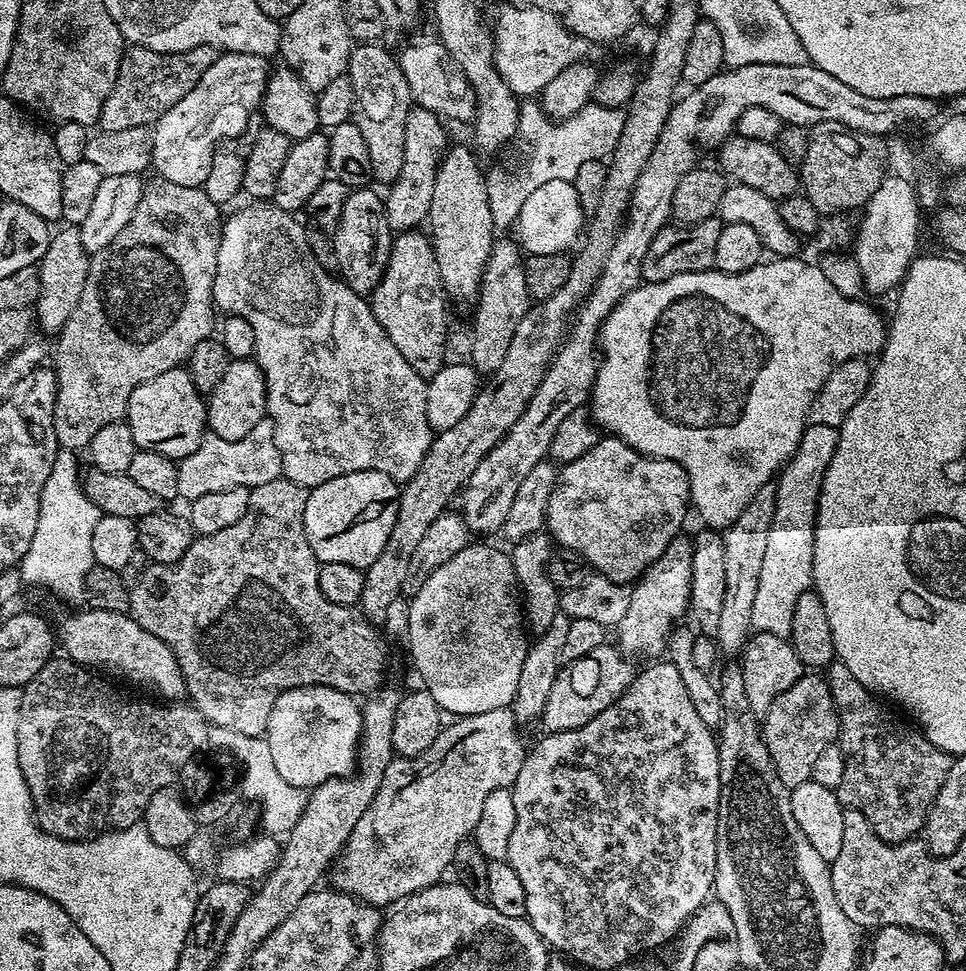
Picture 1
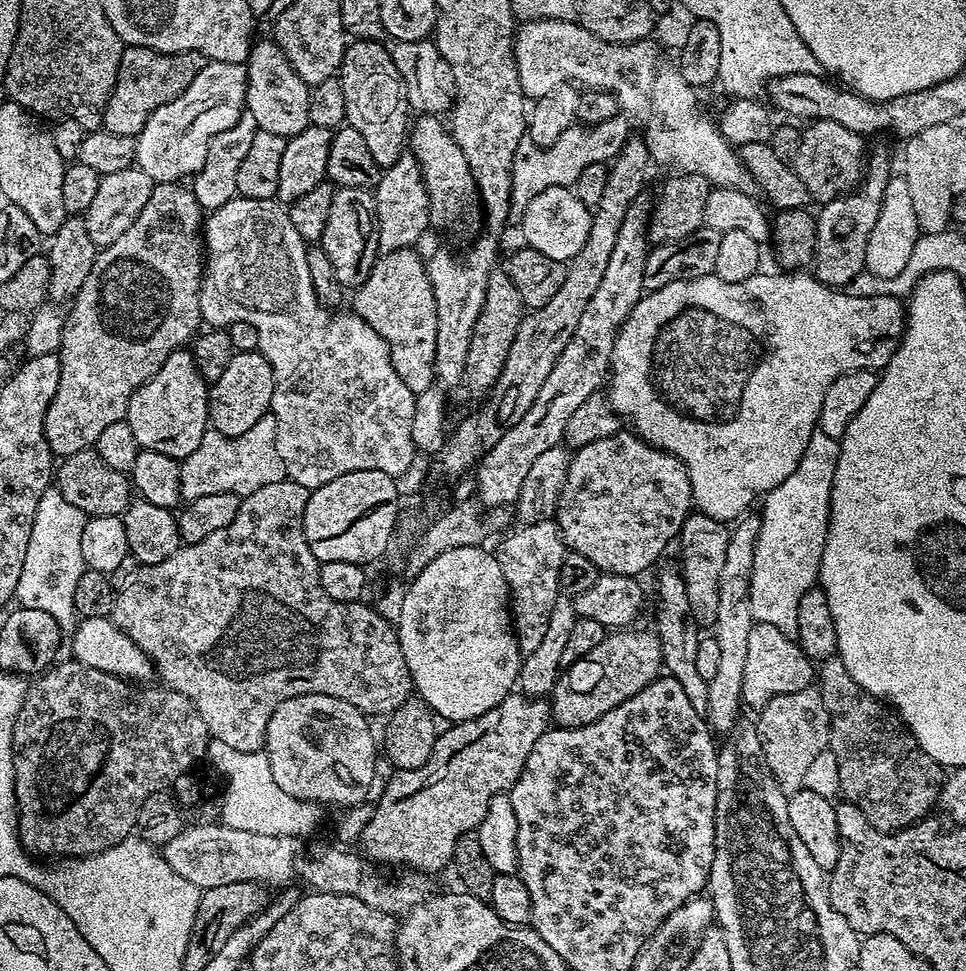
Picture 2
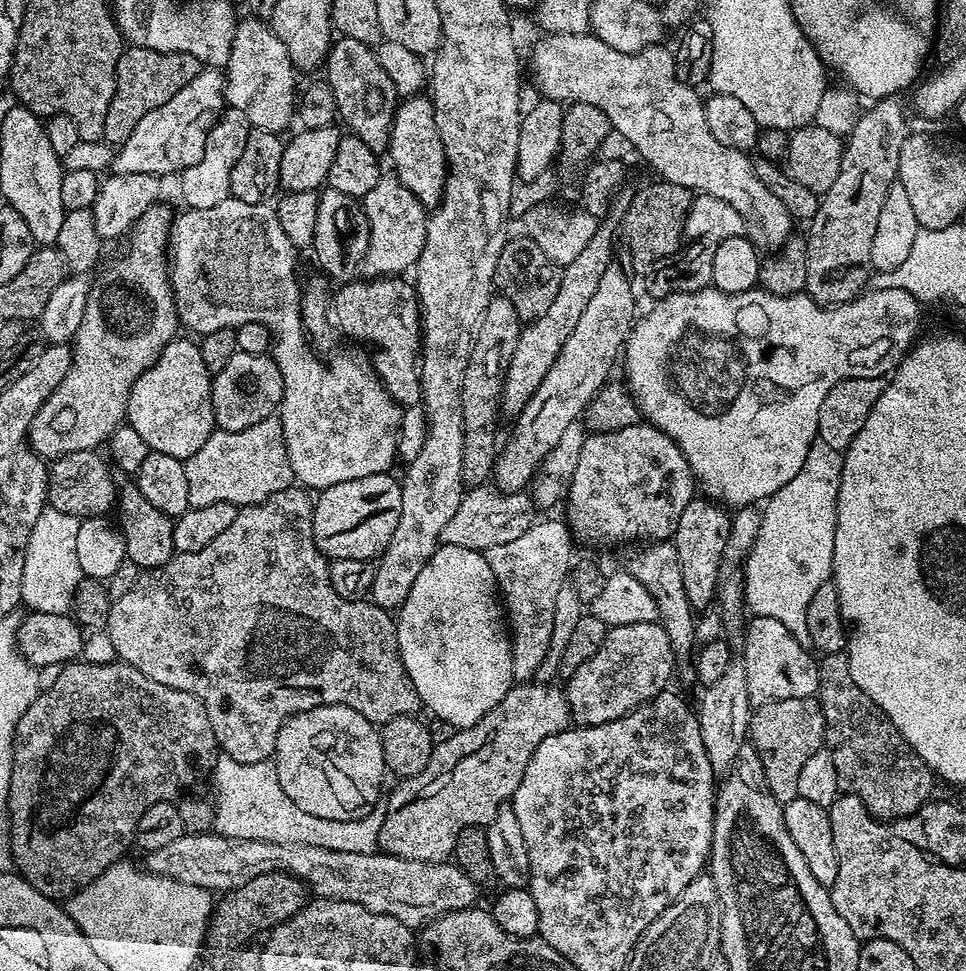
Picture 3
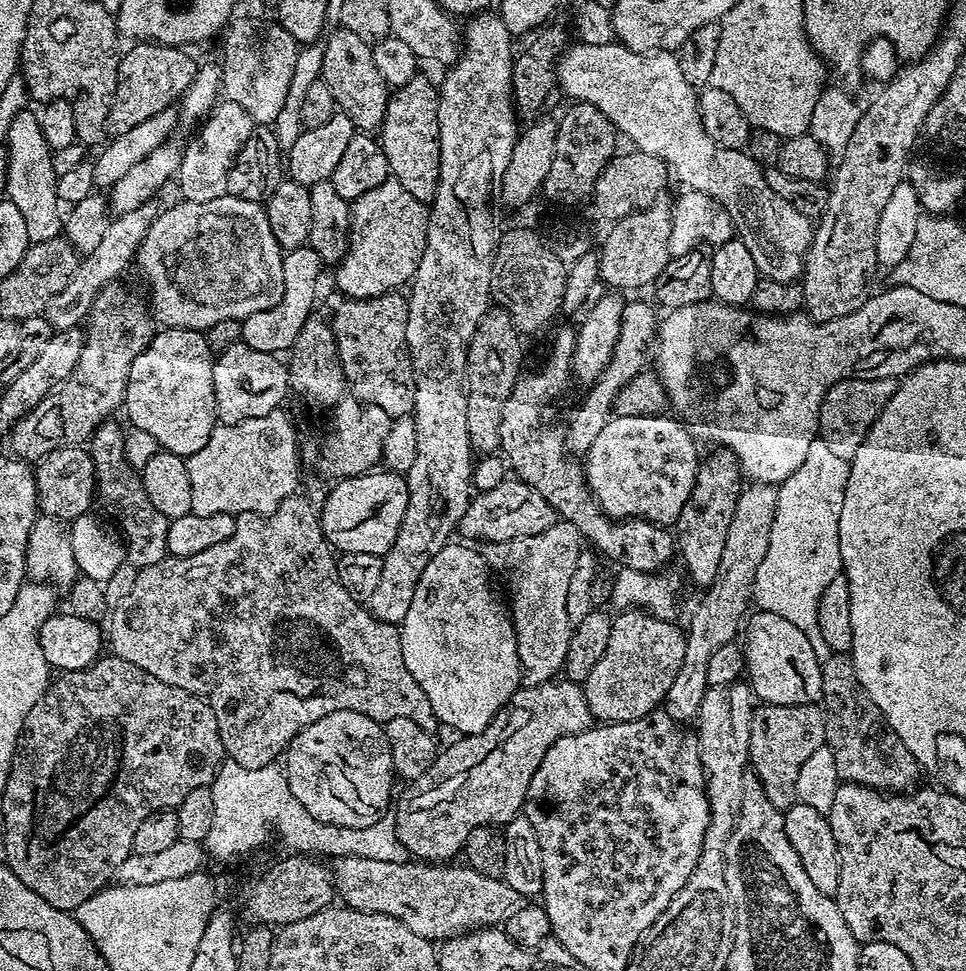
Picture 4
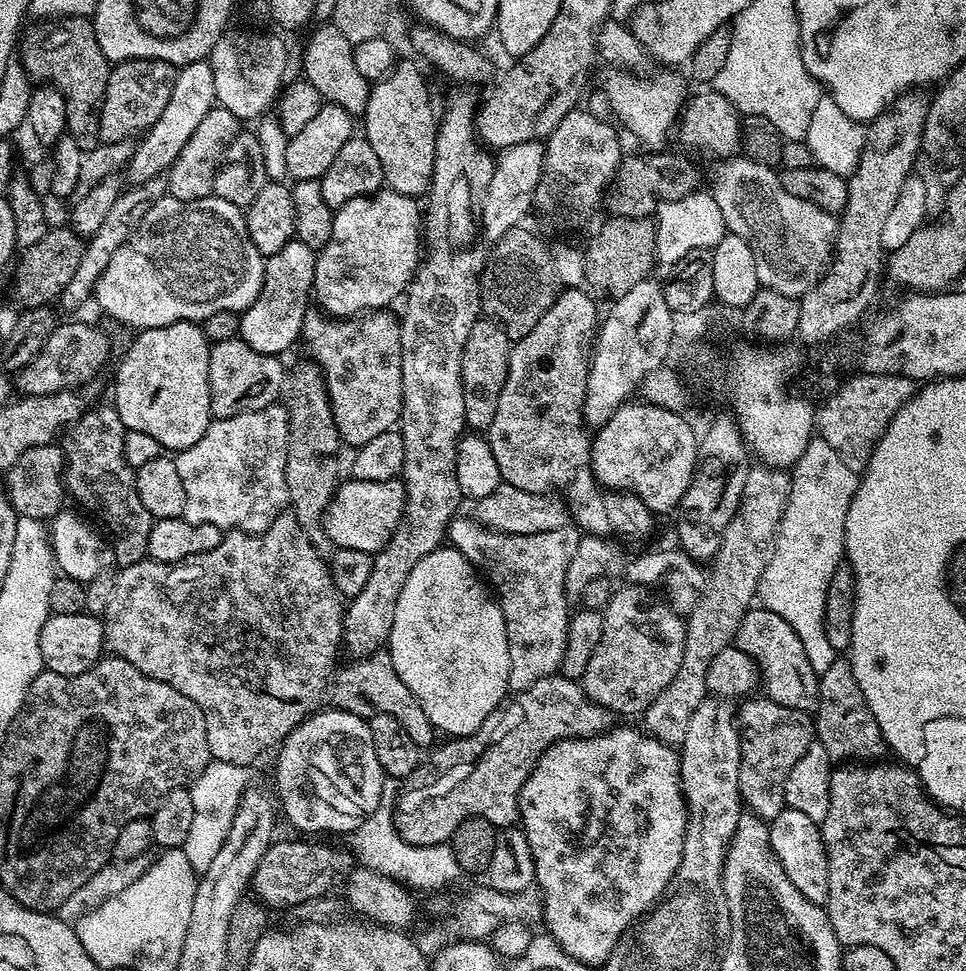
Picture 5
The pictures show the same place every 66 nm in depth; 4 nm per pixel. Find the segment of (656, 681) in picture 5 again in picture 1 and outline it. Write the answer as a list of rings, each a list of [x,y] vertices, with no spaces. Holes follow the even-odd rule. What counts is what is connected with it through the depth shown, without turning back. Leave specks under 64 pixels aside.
[[[604,643],[590,654],[586,654],[581,660],[573,664],[561,667],[560,673],[554,678],[554,687],[550,690],[546,710],[542,710],[538,721],[539,727],[544,727],[545,733],[565,732],[566,730],[578,730],[586,726],[602,710],[606,710],[632,684],[632,679],[637,674],[637,669],[632,668],[633,661],[624,655],[620,649],[611,643]]]

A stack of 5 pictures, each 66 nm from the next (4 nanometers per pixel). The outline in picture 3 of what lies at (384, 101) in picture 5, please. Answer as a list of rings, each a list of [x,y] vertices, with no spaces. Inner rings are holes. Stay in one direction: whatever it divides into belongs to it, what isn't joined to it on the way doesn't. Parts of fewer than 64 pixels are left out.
[[[417,94],[401,99],[396,105],[396,113],[392,119],[392,133],[388,139],[387,155],[392,156],[394,174],[399,177],[418,198],[418,202],[426,210],[437,208],[444,196],[444,183],[448,177],[448,159],[442,146],[442,138],[438,134],[438,126],[434,118],[434,106],[427,95]]]

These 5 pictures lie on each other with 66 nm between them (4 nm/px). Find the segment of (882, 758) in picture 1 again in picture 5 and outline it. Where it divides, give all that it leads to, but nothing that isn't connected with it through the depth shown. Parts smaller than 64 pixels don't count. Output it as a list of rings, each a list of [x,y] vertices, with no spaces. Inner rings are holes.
[[[837,658],[819,675],[819,698],[814,712],[814,734],[817,741],[836,762],[871,761],[886,750],[884,736],[865,702],[861,687],[853,676],[851,663]]]

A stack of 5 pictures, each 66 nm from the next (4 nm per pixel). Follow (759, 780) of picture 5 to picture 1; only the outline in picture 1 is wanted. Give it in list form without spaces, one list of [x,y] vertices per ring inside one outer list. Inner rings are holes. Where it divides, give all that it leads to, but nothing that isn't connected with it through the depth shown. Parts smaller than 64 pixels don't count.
[[[805,674],[800,676],[798,682],[782,690],[762,717],[762,731],[774,770],[784,785],[791,790],[811,780],[818,754],[833,747],[840,735],[840,714],[827,679],[820,674]]]

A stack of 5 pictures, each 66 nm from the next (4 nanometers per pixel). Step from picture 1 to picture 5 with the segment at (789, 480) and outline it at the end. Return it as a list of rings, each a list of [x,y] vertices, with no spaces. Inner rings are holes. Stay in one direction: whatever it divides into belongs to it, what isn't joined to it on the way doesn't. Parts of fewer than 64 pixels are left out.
[[[813,438],[802,450],[796,463],[791,465],[790,492],[788,501],[782,510],[782,518],[778,522],[776,540],[772,544],[772,557],[768,559],[766,570],[762,570],[762,578],[758,589],[759,603],[766,610],[778,614],[784,622],[789,622],[791,629],[799,636],[806,649],[806,656],[810,666],[814,667],[817,675],[826,672],[826,669],[837,658],[838,654],[826,639],[824,616],[826,608],[826,586],[830,586],[830,577],[834,570],[845,559],[844,554],[844,527],[846,526],[846,510],[856,493],[858,483],[857,473],[852,472],[842,458],[834,452],[828,442]]]

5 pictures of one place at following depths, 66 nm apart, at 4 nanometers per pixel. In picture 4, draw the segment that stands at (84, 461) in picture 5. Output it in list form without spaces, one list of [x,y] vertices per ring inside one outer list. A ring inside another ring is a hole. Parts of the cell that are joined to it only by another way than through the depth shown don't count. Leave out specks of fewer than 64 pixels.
[[[105,422],[101,424],[90,441],[90,455],[96,467],[96,494],[101,501],[104,499],[104,504],[112,511],[113,518],[124,527],[122,540],[126,545],[127,563],[131,564],[136,570],[149,568],[166,558],[168,553],[166,534],[168,533],[169,519],[162,514],[158,514],[158,510],[154,510],[154,506],[150,506],[150,498],[146,498],[139,475],[126,462],[126,456],[124,454],[125,429],[123,427],[119,428],[118,425],[112,423]]]

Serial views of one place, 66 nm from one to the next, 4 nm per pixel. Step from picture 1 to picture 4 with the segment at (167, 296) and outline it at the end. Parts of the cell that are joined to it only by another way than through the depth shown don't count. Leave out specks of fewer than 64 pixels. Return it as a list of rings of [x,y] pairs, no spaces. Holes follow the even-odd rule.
[[[113,282],[94,298],[83,334],[82,354],[78,354],[74,370],[10,429],[11,451],[25,462],[41,460],[50,450],[91,441],[97,428],[111,417],[108,415],[123,405],[130,366],[152,341],[154,317],[147,303],[140,304],[139,298],[131,296],[120,282]]]

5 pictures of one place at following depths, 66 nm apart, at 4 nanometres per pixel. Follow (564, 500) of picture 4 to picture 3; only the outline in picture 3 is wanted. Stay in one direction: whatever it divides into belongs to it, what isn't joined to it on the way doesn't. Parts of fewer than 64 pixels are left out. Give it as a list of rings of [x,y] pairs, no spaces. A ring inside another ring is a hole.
[[[648,542],[637,548],[640,549],[629,558],[626,570],[631,576],[638,578],[638,582],[642,582],[642,586],[646,586],[646,590],[650,590],[659,612],[658,623],[666,630],[666,638],[670,638],[670,646],[674,655],[678,658],[688,655],[691,657],[698,644],[696,639],[697,617],[683,590],[678,550],[672,542]]]

